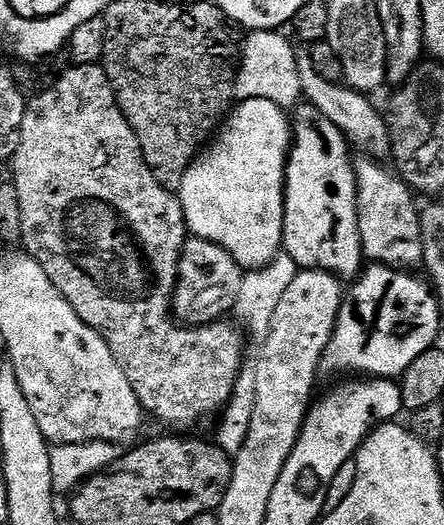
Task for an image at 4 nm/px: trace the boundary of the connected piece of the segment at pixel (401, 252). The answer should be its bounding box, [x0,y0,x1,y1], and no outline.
[353,155,422,271]

